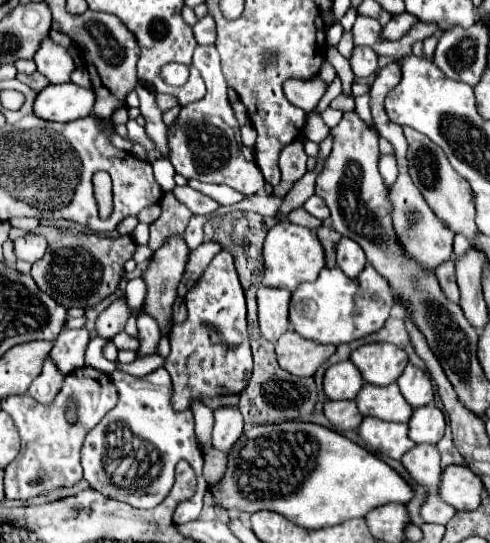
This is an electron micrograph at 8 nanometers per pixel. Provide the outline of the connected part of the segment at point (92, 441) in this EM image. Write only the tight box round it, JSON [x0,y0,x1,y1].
[83,367,207,524]

